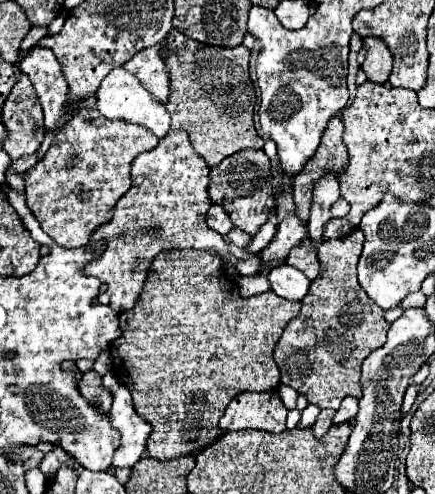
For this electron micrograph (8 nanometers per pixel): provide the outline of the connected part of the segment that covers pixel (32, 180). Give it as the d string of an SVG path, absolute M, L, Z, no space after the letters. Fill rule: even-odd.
M81 110L77 112L53 138L51 148L41 158L37 166L33 166L25 174L25 194L27 206L33 216L39 220L41 228L65 248L87 246L91 234L111 220L111 210L119 202L121 196L131 188L131 162L137 154L145 150L153 150L159 144L159 138L141 124L131 124L125 120L109 120L99 110Z

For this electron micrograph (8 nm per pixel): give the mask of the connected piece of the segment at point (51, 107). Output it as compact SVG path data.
M35 46L29 56L19 62L23 74L27 74L37 90L39 102L45 112L45 128L55 130L63 116L69 112L69 86L61 72L61 66L51 50Z

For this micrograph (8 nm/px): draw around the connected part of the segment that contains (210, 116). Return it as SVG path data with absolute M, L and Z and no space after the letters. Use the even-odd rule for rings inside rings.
M171 30L169 38L169 74L171 98L167 110L171 114L171 128L183 128L189 134L191 146L209 166L243 148L261 150L265 140L257 134L253 124L255 88L249 78L251 52L245 46L217 48L201 46L185 38L179 30Z

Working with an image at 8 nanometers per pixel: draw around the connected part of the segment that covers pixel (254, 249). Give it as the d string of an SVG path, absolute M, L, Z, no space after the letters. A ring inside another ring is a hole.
M273 214L273 216L259 228L259 232L257 232L255 236L251 236L251 242L245 246L245 250L247 250L249 254L261 252L261 250L273 240L275 230L277 230L277 224L279 224L279 218L277 218L277 214Z

